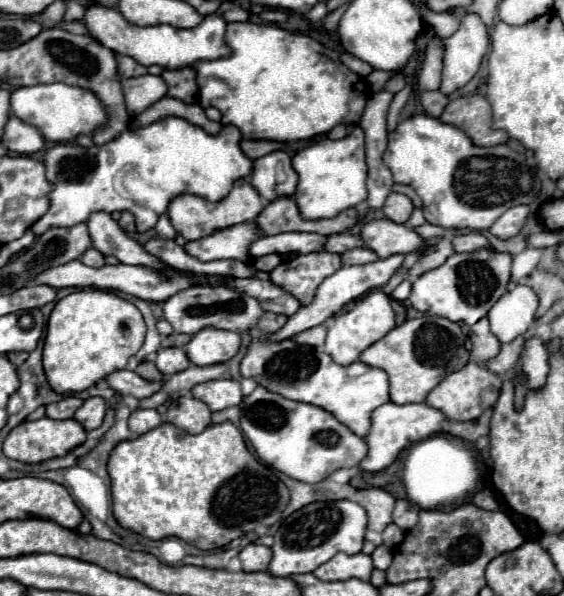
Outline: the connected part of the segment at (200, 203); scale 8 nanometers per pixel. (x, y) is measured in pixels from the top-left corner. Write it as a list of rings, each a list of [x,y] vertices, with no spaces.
[[[239,179],[235,183],[235,187],[231,189],[231,193],[219,203],[211,203],[211,201],[207,201],[203,197],[197,197],[197,195],[179,195],[179,197],[175,197],[171,201],[169,209],[167,209],[167,215],[169,215],[173,227],[177,229],[179,235],[183,235],[187,241],[197,241],[197,239],[203,239],[207,235],[213,235],[215,231],[227,229],[235,223],[255,219],[261,213],[263,205],[265,203],[261,201],[261,197],[253,189],[253,185],[249,185],[249,181],[245,181],[245,179]]]

